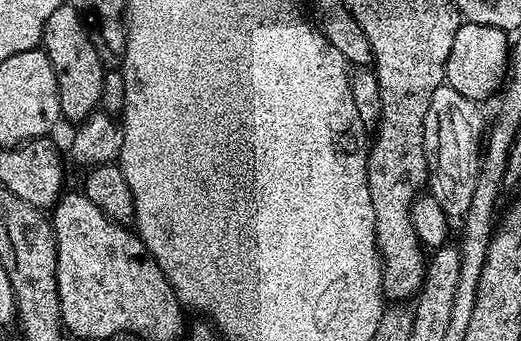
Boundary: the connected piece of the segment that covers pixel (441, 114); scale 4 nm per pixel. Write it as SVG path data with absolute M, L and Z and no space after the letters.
M447 82L440 85L430 98L428 115L424 117L424 149L428 155L428 175L430 177L430 194L442 206L442 210L450 218L463 217L473 201L475 182L479 177L482 159L482 141L486 136L486 123L480 113L481 105L470 98L462 98L458 90L454 90Z

